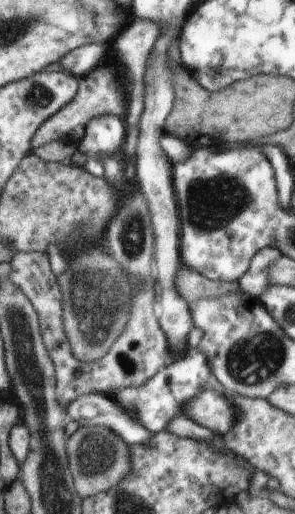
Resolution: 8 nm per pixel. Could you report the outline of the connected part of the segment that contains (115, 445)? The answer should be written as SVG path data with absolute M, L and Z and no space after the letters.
M85 426L85 429L79 429L69 439L67 449L77 491L86 498L110 490L130 472L132 466L128 443L118 433L105 426Z

